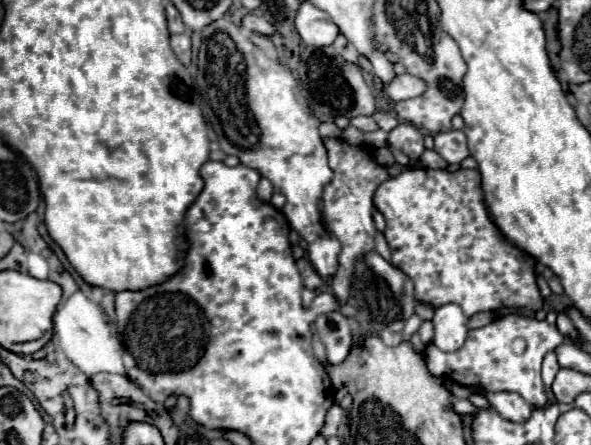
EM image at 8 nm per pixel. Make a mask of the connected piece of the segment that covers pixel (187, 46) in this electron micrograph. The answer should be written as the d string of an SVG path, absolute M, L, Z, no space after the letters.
M173 34L171 36L171 48L177 54L177 58L189 66L191 62L191 38L187 34Z

